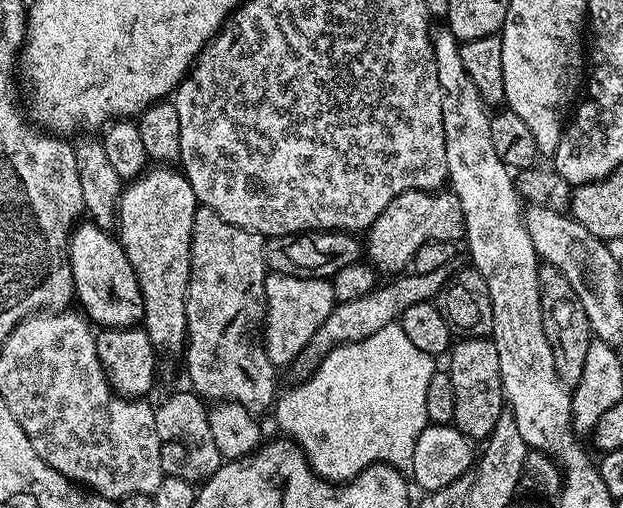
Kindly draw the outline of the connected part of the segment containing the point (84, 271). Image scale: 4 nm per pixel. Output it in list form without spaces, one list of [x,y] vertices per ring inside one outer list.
[[[80,222],[68,237],[68,265],[72,268],[75,299],[88,308],[86,316],[93,325],[131,328],[144,319],[144,303],[130,258],[122,250],[119,239],[91,222]]]

